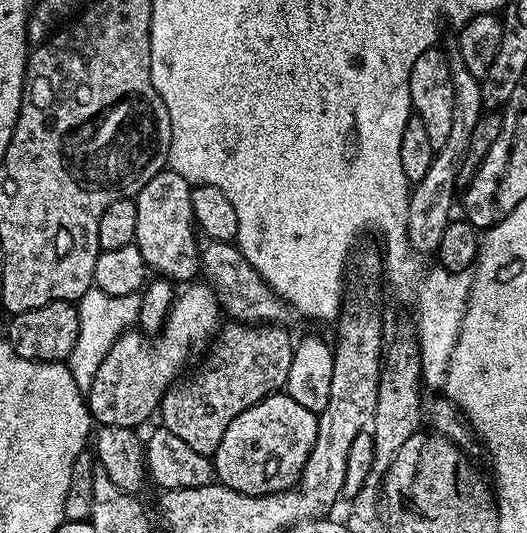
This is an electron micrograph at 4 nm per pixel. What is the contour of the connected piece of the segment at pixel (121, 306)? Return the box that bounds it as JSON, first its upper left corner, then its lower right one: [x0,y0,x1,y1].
[66,286,141,393]

